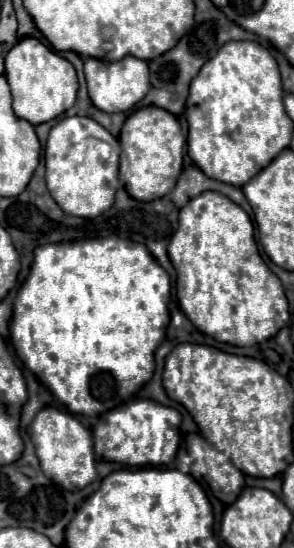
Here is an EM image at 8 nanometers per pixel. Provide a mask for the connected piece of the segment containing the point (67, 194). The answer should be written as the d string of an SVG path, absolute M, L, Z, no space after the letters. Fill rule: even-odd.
M88 116L62 118L48 136L44 150L46 188L68 216L96 218L114 204L118 182L118 140Z

